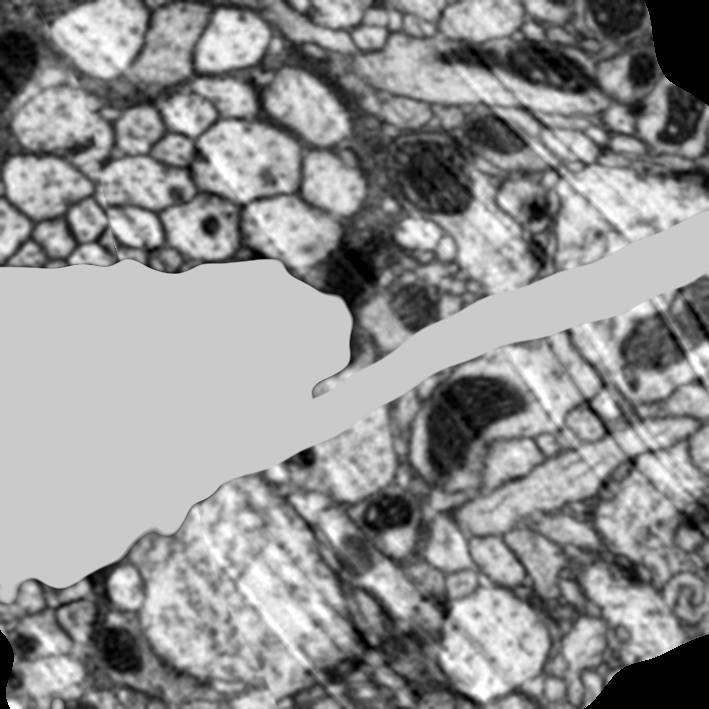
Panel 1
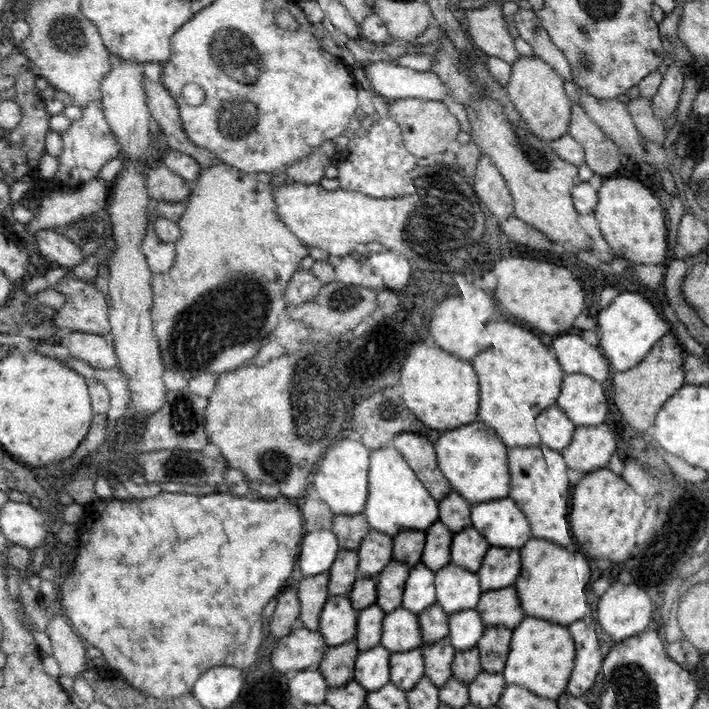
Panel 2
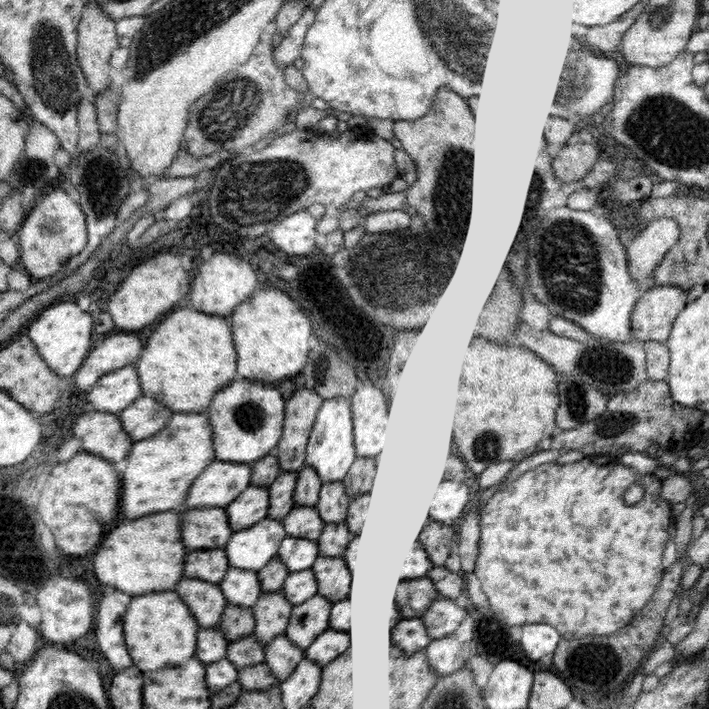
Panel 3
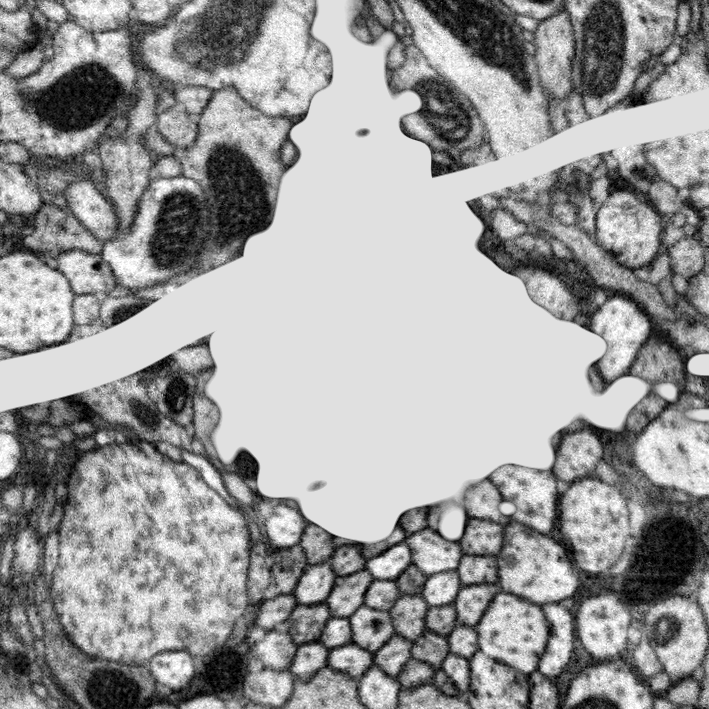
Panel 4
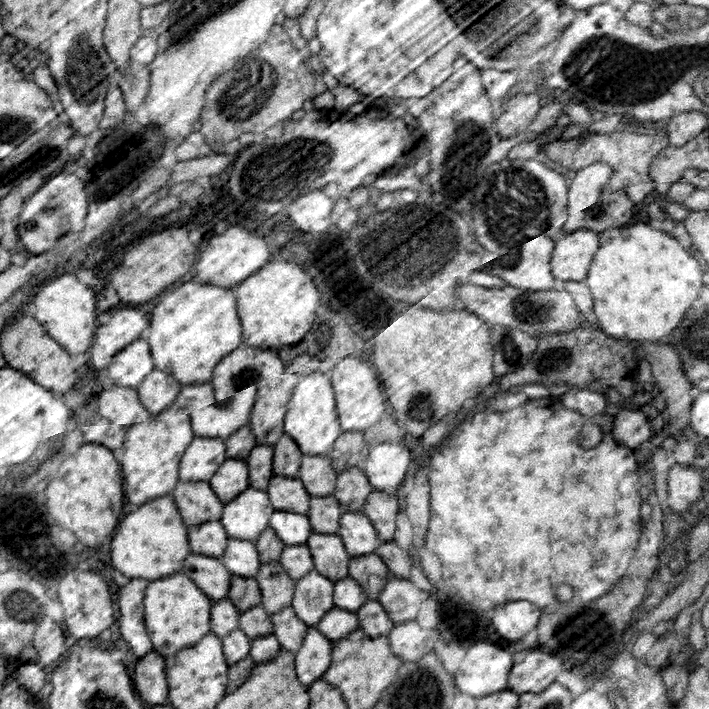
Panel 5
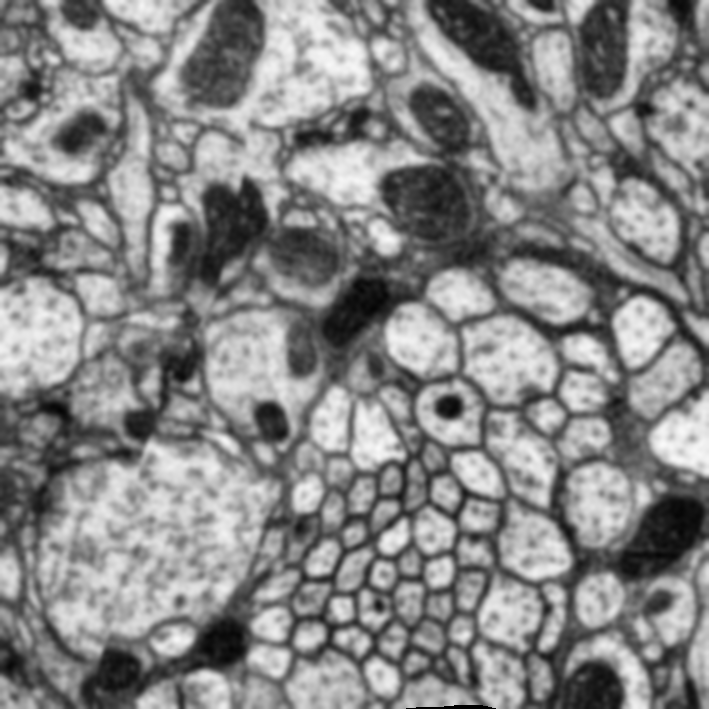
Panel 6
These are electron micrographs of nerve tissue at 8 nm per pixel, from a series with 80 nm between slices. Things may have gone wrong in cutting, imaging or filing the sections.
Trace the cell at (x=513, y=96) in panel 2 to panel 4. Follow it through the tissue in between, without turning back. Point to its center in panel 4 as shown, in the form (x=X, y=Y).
(x=555, y=39)

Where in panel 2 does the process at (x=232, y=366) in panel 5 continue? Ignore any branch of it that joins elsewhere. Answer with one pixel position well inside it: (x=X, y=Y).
(x=474, y=459)

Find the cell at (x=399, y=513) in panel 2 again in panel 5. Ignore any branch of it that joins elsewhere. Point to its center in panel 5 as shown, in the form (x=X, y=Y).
(x=310, y=421)

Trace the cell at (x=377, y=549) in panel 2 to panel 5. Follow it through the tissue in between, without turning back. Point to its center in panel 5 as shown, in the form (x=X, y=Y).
(x=315, y=475)

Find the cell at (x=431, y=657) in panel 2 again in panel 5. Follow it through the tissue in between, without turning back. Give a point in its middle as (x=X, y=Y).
(x=276, y=588)

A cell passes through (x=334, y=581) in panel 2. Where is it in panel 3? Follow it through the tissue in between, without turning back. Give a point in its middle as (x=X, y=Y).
(x=359, y=512)

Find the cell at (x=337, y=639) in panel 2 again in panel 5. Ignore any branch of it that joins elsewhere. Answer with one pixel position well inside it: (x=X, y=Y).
(x=356, y=534)

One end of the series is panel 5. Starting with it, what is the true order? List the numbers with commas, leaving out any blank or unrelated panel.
5, 3, 4, 6, 1, 2

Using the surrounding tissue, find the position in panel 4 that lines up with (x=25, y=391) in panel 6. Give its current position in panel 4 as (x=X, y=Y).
(x=25, y=346)

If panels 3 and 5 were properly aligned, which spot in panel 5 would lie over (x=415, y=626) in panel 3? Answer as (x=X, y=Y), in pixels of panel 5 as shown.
(x=377, y=611)

